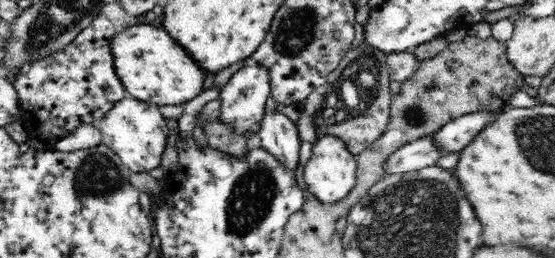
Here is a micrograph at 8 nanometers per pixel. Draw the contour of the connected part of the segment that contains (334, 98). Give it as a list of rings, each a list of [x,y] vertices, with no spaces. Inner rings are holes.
[[[356,43],[330,74],[327,82],[316,88],[302,103],[303,112],[294,124],[299,138],[315,146],[321,140],[321,136],[334,136],[351,154],[361,154],[384,131],[390,117],[391,79],[386,69],[387,56],[385,51],[369,43]],[[342,105],[347,116],[345,120],[338,122],[334,117]]]

